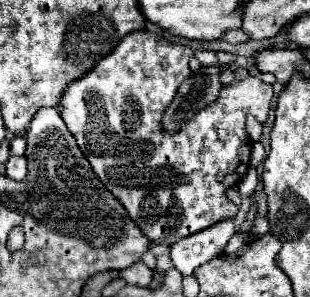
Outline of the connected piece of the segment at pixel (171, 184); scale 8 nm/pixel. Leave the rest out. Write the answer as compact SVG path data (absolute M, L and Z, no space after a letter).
M150 30L132 32L108 58L96 64L96 70L90 70L80 82L68 86L60 100L60 116L76 138L80 150L86 154L92 170L154 244L170 246L180 238L212 226L220 218L236 216L238 206L228 202L224 192L226 188L236 186L250 168L252 140L244 128L246 116L252 114L263 124L272 106L272 86L264 84L260 78L248 76L222 86L218 100L196 114L178 134L160 132L160 114L174 98L178 86L190 76L188 62L192 54L194 50L190 46L168 42Z

